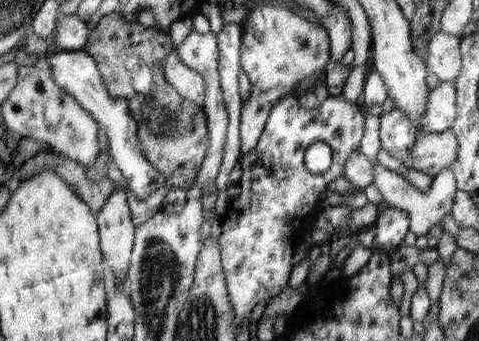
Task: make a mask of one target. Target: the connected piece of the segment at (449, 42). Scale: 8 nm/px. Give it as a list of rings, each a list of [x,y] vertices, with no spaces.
[[[442,30],[433,33],[428,39],[427,54],[423,56],[427,71],[435,73],[442,82],[455,82],[461,72],[460,41],[460,37],[448,35]]]

